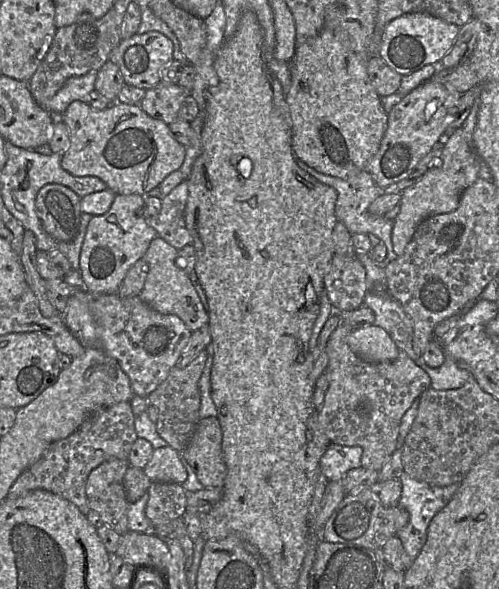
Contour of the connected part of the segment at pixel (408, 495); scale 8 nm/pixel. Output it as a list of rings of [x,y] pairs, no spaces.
[[[406,472],[401,474],[399,480],[402,484],[399,505],[408,512],[409,521],[397,535],[411,565],[426,542],[431,520],[449,503],[460,483],[445,487],[432,486],[412,478]]]

